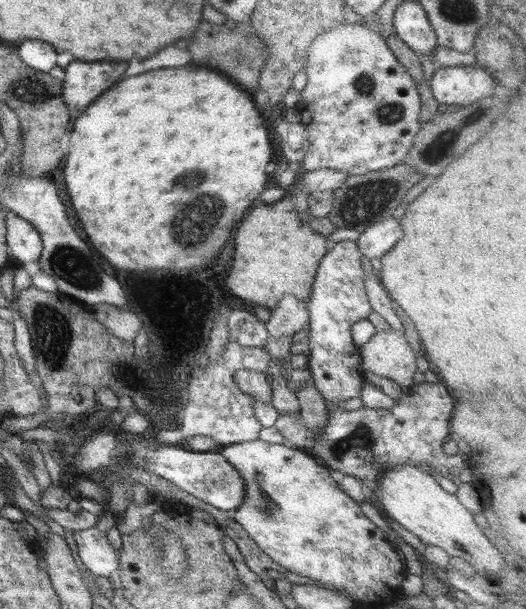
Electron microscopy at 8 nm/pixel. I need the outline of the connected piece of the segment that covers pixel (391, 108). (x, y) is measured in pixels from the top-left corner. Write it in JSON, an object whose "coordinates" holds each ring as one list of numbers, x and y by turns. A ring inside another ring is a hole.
{"coordinates":[[365,24,338,25,336,28,332,29,332,31,318,36,314,42,312,42,312,45,308,47,307,55,309,57,305,70,308,76,308,84,306,84,306,87,300,93,301,100,298,109,301,123,307,130,310,149,300,162,301,170,303,172,308,172,328,168,330,170,341,170,349,174,349,176,360,176,370,171,374,172,402,163,406,153,412,150,412,142,416,140,416,133,421,125,419,121,419,114,421,111,420,93,418,92,416,81,410,77,408,70,402,66,401,62,394,56,394,53,390,50,390,47,387,46,387,42,382,34,368,29,368,26]]}

